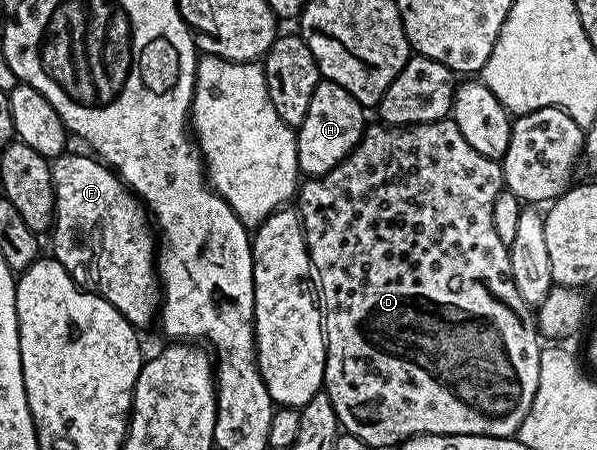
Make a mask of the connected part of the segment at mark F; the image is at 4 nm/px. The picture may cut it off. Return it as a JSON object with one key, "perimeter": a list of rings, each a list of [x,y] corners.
{"perimeter":[[[66,151],[51,161],[51,179],[55,191],[51,226],[52,256],[82,290],[98,293],[107,299],[107,303],[111,303],[111,307],[115,307],[115,311],[119,311],[119,315],[123,315],[123,319],[130,321],[134,329],[144,331],[152,321],[154,324],[158,320],[161,308],[162,287],[155,260],[155,233],[144,204],[129,192],[120,176],[104,161],[85,153]]]}

